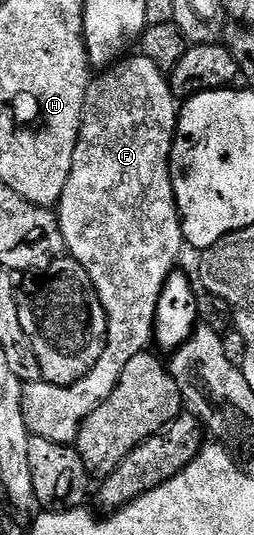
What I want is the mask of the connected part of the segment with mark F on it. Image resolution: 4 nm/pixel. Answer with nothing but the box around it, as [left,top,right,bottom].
[24,55,184,445]

